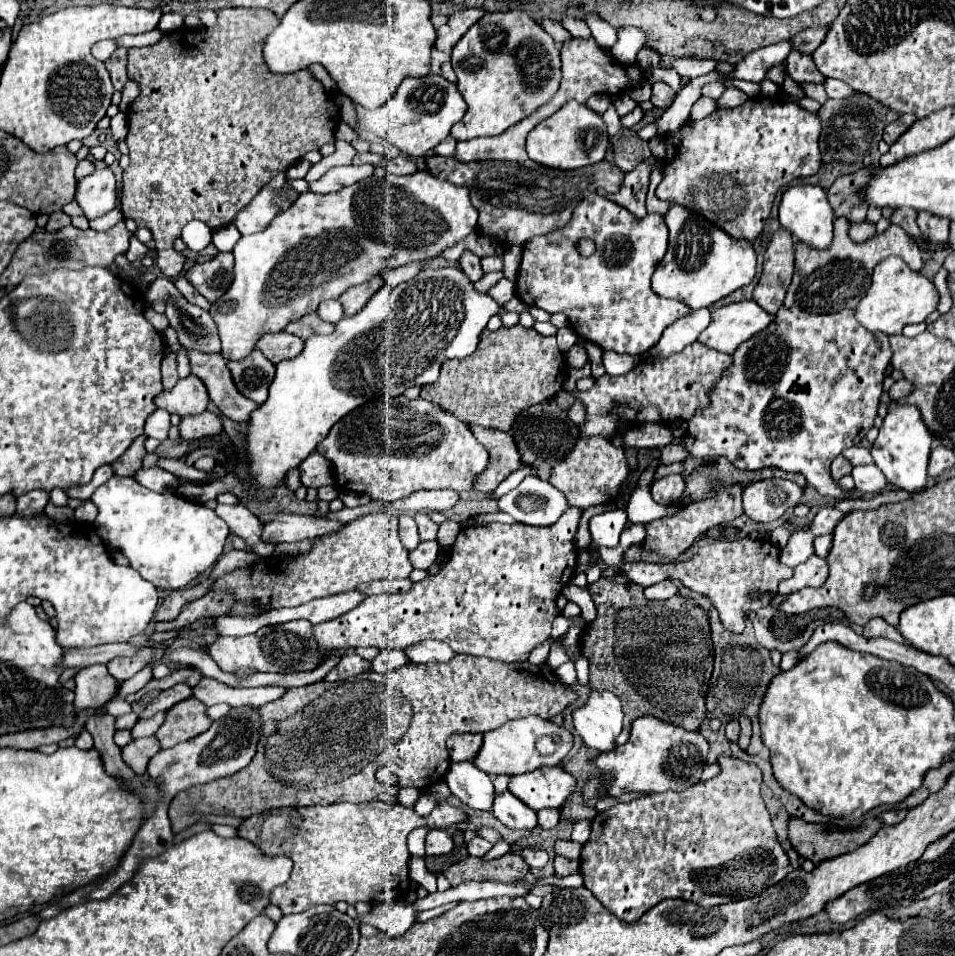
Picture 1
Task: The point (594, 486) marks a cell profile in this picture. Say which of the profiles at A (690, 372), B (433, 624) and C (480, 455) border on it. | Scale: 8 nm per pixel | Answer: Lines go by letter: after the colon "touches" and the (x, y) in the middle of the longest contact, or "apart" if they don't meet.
A: touches (595, 435)
B: touches (577, 506)
C: apart

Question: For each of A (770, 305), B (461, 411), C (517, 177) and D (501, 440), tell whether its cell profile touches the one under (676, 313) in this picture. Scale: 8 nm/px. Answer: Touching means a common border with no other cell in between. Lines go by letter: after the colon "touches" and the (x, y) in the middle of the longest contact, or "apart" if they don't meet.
A: apart
B: apart
C: touches (565, 224)
D: apart

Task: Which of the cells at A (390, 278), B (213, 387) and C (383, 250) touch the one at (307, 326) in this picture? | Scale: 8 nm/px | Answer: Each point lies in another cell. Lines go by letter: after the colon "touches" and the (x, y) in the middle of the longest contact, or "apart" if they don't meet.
A: apart
B: apart
C: touches (298, 318)

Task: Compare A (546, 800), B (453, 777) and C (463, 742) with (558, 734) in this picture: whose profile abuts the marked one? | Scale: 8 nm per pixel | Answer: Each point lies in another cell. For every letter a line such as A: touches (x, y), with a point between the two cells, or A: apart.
A: touches (535, 768)
B: touches (480, 769)
C: touches (480, 747)

